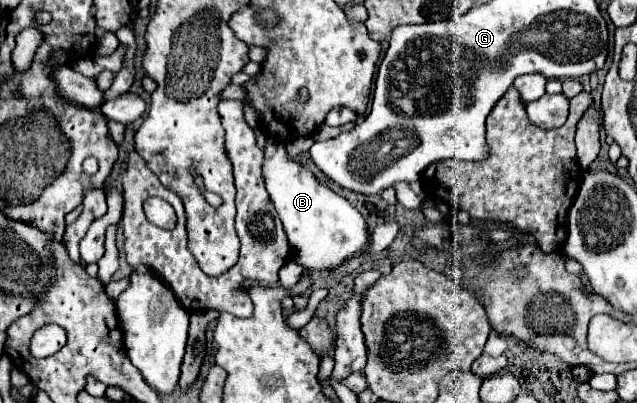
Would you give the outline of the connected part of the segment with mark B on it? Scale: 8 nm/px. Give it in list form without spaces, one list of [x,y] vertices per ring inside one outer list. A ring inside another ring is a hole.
[[[267,137],[263,175],[289,241],[291,263],[301,265],[305,271],[331,271],[367,249],[369,231],[363,215],[347,199],[319,183],[311,171],[287,159],[285,143]]]

